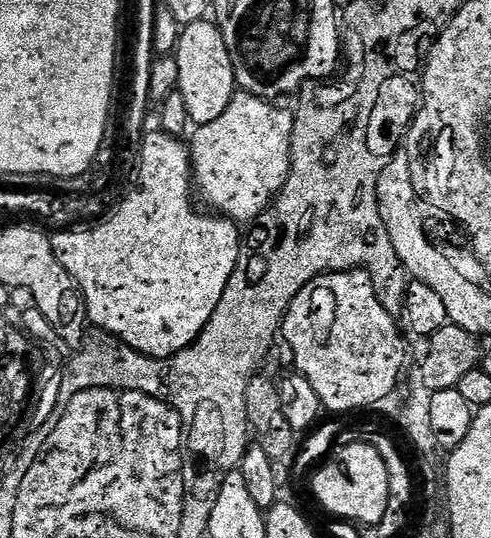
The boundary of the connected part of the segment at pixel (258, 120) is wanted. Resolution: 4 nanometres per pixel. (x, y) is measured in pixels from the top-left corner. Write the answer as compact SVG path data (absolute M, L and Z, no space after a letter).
M233 104L218 119L199 126L192 137L192 149L190 145L195 188L196 185L200 188L201 195L220 212L217 214L233 222L251 222L272 204L280 191L282 166L286 161L285 154L280 154L286 141L280 138L280 129L264 106L267 104L248 104L252 105Z

